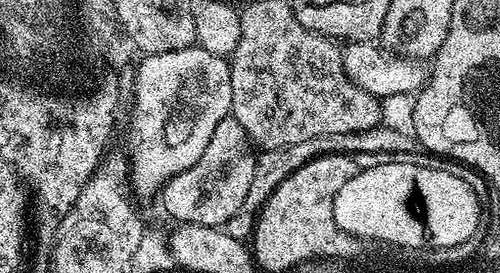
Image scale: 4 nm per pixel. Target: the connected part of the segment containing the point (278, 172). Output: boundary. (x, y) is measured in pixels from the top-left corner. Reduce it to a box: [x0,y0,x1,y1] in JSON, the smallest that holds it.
[227,126,421,228]

